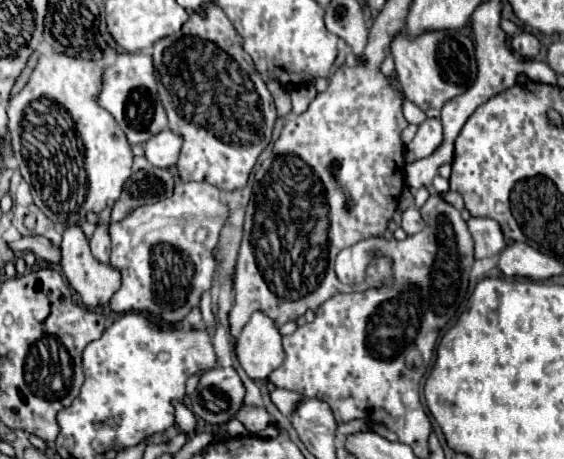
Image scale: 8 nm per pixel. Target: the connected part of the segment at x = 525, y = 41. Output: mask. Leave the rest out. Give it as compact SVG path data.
M520 32L520 34L512 36L512 40L510 40L510 48L512 48L520 58L530 60L530 58L534 58L534 56L538 54L538 50L540 50L540 42L536 40L534 34L530 34L530 32Z

